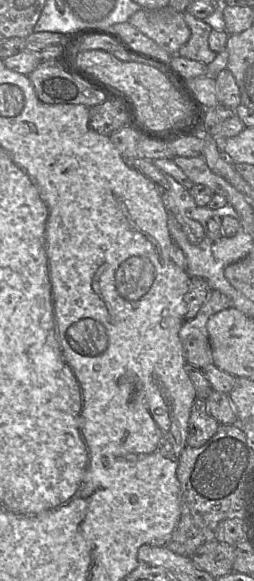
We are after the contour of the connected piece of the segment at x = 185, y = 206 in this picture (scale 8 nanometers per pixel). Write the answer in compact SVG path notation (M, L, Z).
M166 175L166 179L170 189L170 213L171 208L175 207L180 214L198 221L202 225L206 223L205 220L207 215L223 215L227 213L231 216L236 216L236 211L229 204L216 210L210 209L207 206L198 206L188 189L179 184L170 175Z

